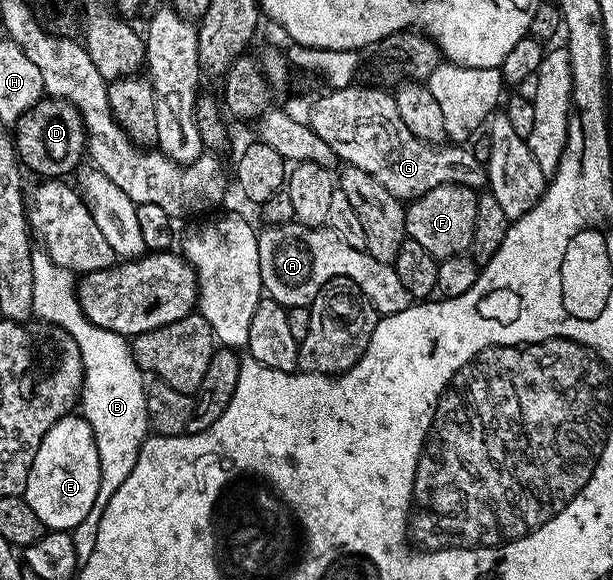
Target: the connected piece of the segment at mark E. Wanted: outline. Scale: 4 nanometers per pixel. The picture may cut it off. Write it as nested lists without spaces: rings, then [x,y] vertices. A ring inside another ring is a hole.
[[[79,414],[64,415],[42,437],[38,453],[34,453],[32,468],[23,493],[24,502],[34,509],[38,521],[48,531],[72,532],[90,513],[94,497],[98,497],[100,462],[98,445],[92,427]]]

